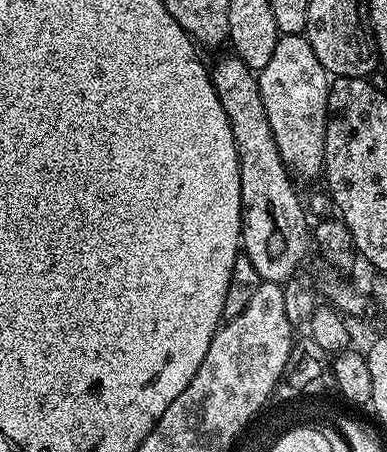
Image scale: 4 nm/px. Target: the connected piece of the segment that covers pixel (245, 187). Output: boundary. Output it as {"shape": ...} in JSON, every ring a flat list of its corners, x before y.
{"shape":[[226,53,217,64,212,64,211,78,219,97,219,105,223,105,227,121,231,121,231,137,235,137,235,153,239,157,243,255,250,259,261,280,284,285,298,274,297,266,308,257,309,247,311,251,311,219,306,204,297,196,297,191,293,188,294,176,279,153,279,145,275,145,271,121,267,121,267,109,263,109,263,97,259,93,256,74,238,55]]}

